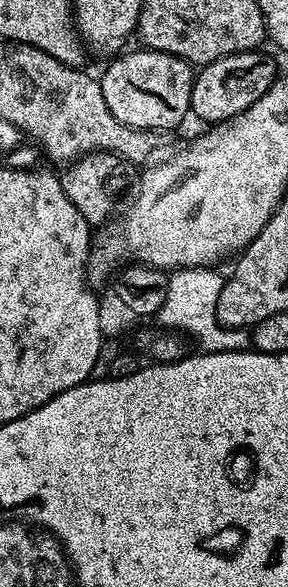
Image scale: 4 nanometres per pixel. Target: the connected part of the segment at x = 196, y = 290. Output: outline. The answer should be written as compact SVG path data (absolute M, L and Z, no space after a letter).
M209 267L177 268L169 274L166 301L156 316L163 328L192 335L201 350L224 352L245 350L250 343L250 335L243 328L224 327L217 321L218 296L224 288L223 274Z

